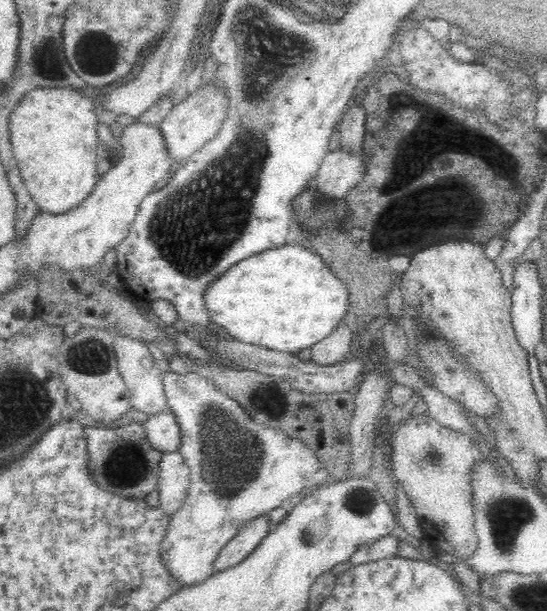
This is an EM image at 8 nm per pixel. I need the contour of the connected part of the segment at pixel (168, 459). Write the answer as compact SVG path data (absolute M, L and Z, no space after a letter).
M178 451L166 452L159 464L158 506L169 515L180 510L191 484L191 473Z

